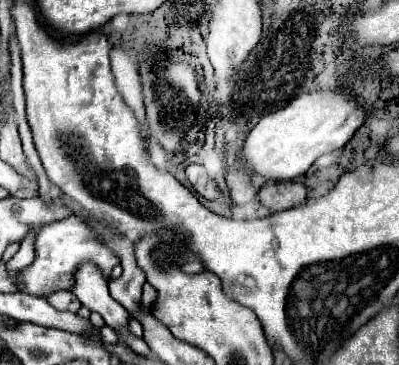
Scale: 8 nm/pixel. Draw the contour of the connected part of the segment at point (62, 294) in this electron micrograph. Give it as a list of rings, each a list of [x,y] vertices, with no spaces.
[[[56,291],[56,293],[48,295],[46,301],[48,301],[54,309],[58,309],[58,311],[68,311],[68,313],[77,313],[82,306],[76,295],[70,293],[70,291]]]

